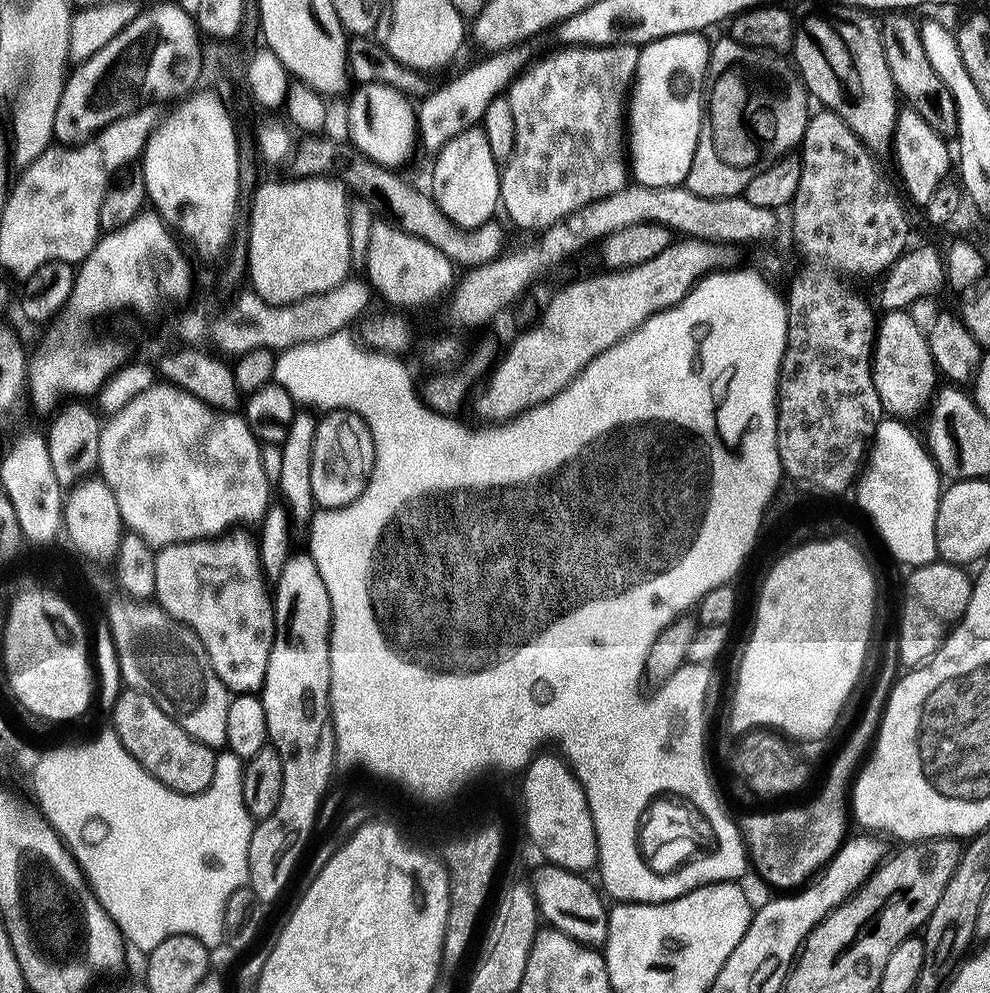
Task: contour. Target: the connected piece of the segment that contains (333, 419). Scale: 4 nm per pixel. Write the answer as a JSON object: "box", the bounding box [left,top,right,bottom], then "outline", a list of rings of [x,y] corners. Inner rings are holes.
{"box":[313,412,376,509],"outline":[[[330,412],[319,421],[313,450],[313,498],[321,509],[345,508],[366,490],[376,465],[376,443],[361,416]]]}

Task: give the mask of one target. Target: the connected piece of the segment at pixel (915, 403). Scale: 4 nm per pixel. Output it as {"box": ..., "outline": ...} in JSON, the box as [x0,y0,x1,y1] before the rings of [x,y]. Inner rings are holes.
{"box":[872,310,938,418],"outline":[[[908,310],[887,313],[879,321],[876,334],[875,352],[872,355],[873,378],[884,403],[884,411],[892,418],[909,418],[920,411],[923,413],[938,391],[934,354],[928,345],[925,329],[920,329],[919,322],[912,314]]]}

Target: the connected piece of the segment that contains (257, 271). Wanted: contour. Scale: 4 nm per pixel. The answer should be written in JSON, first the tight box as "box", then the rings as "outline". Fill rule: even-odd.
{"box":[247,178,352,304],"outline":[[[336,178],[289,179],[289,184],[261,183],[250,200],[252,225],[248,228],[247,271],[252,271],[251,287],[266,302],[293,304],[318,294],[326,294],[349,279],[352,263],[352,235],[348,221],[350,192]]]}

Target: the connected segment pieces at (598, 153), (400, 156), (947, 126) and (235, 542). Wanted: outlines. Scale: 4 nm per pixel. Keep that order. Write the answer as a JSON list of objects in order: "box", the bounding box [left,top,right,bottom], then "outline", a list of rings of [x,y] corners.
[{"box":[500,46,641,233],"outline":[[[621,46],[619,48],[567,48],[548,60],[536,64],[520,73],[511,88],[506,93],[510,102],[510,110],[514,110],[514,130],[516,131],[516,145],[514,154],[503,165],[500,177],[500,203],[503,211],[508,211],[508,216],[520,228],[528,232],[543,233],[545,229],[554,226],[575,211],[590,206],[600,199],[610,198],[618,194],[630,184],[630,160],[626,155],[626,109],[630,104],[630,93],[634,87],[636,67],[640,61],[641,49],[636,46]]]},{"box":[348,84,418,170],"outline":[[[366,84],[351,93],[352,105],[348,108],[348,136],[350,143],[368,160],[384,168],[400,170],[404,163],[418,152],[418,108],[408,96],[389,85]]]},{"box":[880,13,960,138],"outline":[[[889,13],[880,28],[881,45],[887,54],[887,65],[890,66],[891,77],[901,97],[924,118],[931,129],[945,138],[955,137],[959,133],[960,120],[957,118],[957,103],[954,96],[945,86],[945,82],[934,70],[933,64],[926,54],[925,44],[921,40],[918,24],[908,14]]]},{"box":[155,530,276,696],"outline":[[[233,530],[215,540],[193,540],[191,544],[172,544],[169,548],[162,548],[157,551],[156,565],[158,566],[158,582],[156,583],[155,599],[164,611],[169,612],[178,622],[182,622],[206,646],[206,654],[222,682],[229,692],[236,696],[251,696],[263,693],[264,683],[266,682],[266,670],[270,667],[270,654],[274,650],[274,638],[276,637],[276,606],[273,593],[270,591],[269,577],[264,574],[264,564],[260,561],[260,546],[255,535],[248,530]]]}]

